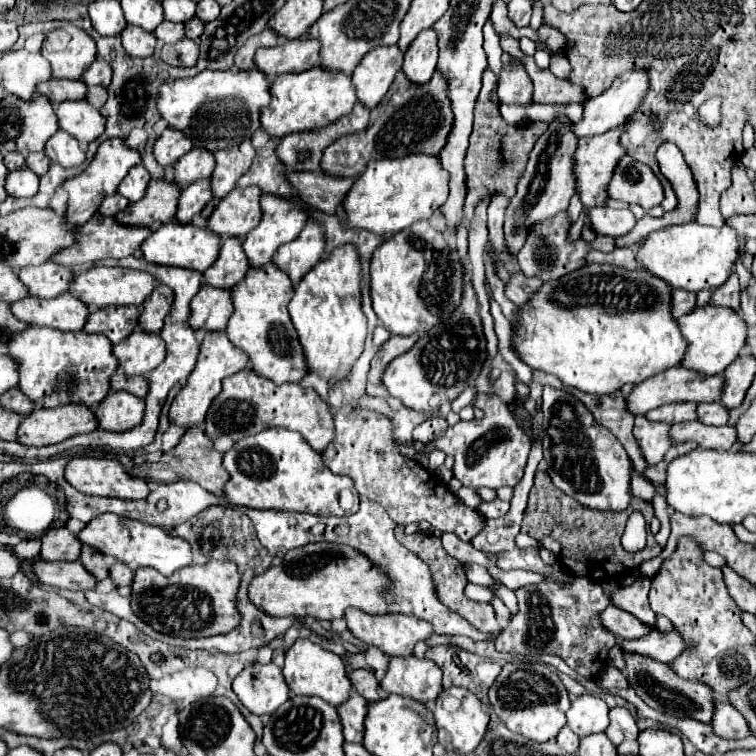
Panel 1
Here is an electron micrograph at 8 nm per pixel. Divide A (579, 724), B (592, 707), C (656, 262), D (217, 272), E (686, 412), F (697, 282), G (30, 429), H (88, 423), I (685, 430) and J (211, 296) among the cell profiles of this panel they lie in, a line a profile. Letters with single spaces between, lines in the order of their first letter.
A B
C F
D
E
G H
I
J

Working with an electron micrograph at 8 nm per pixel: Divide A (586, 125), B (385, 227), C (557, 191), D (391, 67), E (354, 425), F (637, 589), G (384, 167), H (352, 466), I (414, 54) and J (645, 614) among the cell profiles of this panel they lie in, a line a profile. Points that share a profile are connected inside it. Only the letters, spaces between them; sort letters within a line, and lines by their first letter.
A
B G
C
D
E H
F J
I

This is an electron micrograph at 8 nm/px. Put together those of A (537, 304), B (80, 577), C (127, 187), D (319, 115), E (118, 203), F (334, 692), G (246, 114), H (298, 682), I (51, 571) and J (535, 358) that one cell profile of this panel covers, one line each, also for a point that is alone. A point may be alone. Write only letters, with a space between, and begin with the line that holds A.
A J
B I
C
D
E
F H
G

